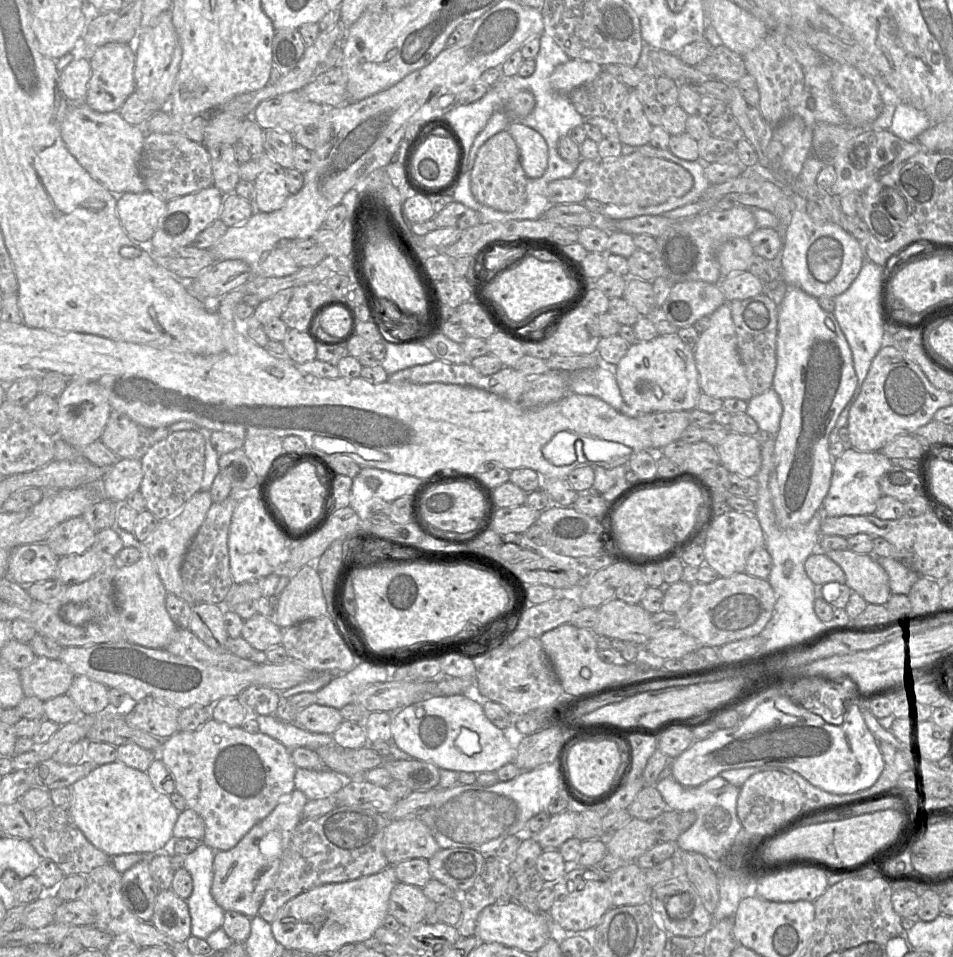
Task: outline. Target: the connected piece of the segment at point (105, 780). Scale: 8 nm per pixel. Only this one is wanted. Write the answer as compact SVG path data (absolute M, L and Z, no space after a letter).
M117 760L96 766L87 776L72 784L71 790L70 813L86 839L96 848L110 857L137 852L166 853L172 842L173 828L180 812L172 804L169 795L153 785L147 772L129 767Z

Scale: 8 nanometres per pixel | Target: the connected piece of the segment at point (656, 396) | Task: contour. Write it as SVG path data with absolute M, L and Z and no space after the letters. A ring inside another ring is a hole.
M677 333L658 335L653 340L631 344L625 356L614 367L614 374L624 401L639 415L691 411L697 408L702 391L693 350Z

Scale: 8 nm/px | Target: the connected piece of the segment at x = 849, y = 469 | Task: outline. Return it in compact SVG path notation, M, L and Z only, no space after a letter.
M854 448L844 450L833 461L830 488L822 504L824 515L838 517L874 514L882 496L880 479L892 465L893 461L880 451L860 452Z

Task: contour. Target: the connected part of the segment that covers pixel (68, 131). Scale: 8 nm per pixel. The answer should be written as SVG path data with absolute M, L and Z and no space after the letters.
M69 104L61 125L61 136L78 163L108 191L116 196L147 191L138 162L146 137L141 126L130 125L118 111L102 113L87 104Z

